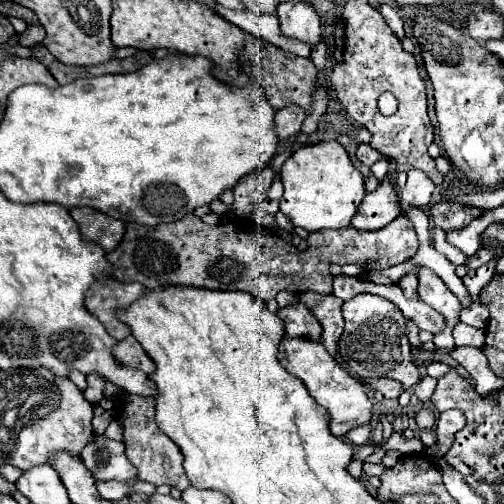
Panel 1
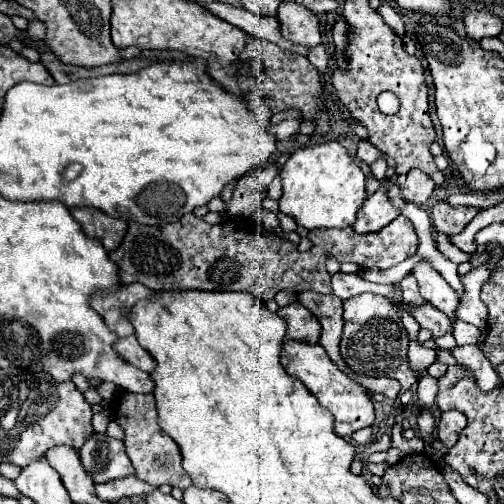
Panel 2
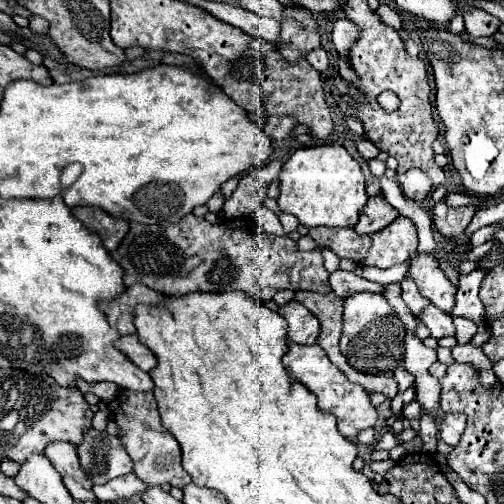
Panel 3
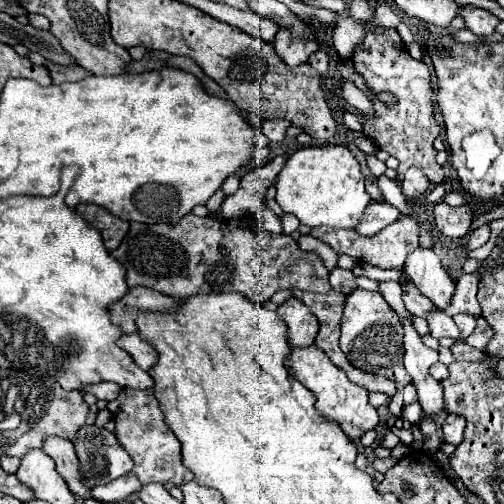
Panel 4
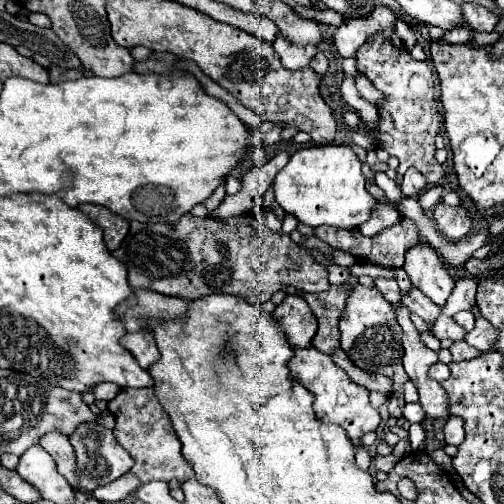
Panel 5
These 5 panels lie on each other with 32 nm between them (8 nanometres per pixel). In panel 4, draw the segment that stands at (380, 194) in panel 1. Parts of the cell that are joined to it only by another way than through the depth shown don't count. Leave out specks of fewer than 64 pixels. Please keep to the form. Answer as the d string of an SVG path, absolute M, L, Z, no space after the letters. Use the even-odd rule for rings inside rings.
M372 202L368 208L368 216L360 222L360 226L356 226L356 232L360 232L362 236L374 236L386 226L394 224L398 218L400 218L398 208L390 206L388 202Z

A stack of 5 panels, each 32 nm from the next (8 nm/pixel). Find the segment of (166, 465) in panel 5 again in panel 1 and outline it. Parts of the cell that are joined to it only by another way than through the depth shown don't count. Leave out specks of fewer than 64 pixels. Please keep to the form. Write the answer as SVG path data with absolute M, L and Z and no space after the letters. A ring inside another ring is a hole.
M126 396L126 402L122 404L122 410L118 412L118 422L124 430L124 444L126 444L126 456L138 470L138 478L144 482L150 482L154 486L170 484L180 490L186 490L190 486L190 480L182 468L182 452L178 446L158 428L156 424L156 408L154 398L148 396Z

